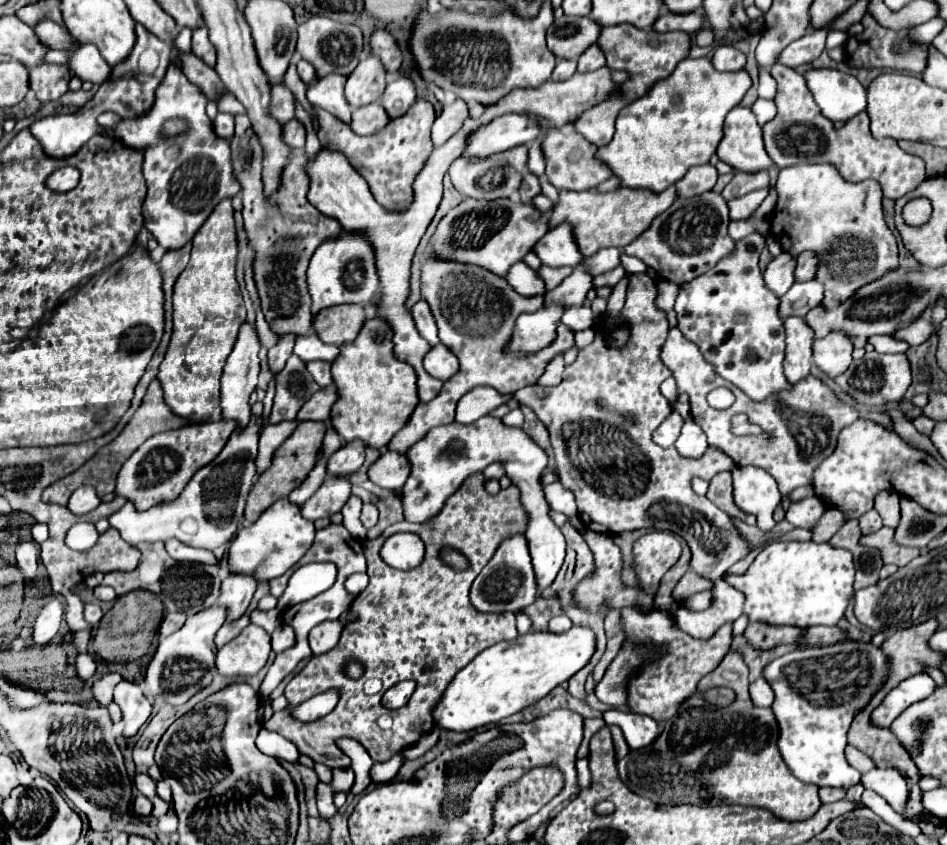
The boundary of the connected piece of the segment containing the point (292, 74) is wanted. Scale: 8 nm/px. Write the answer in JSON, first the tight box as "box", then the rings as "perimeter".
{"box":[284,64,312,117],"perimeter":[[[291,64],[284,76],[284,83],[291,90],[295,98],[312,117],[312,106],[306,98],[307,85],[299,78],[296,65]]]}

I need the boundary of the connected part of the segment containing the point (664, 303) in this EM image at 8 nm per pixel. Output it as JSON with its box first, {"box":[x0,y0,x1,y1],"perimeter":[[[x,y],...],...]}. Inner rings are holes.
{"box":[657,282,679,328],"perimeter":[[[659,282],[659,296],[657,296],[657,306],[661,306],[661,310],[669,312],[669,324],[671,328],[677,326],[677,318],[673,314],[673,302],[677,298],[679,286],[671,284],[671,282]]]}

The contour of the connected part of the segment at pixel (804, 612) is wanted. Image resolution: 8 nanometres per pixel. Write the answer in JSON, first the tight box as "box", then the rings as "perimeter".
{"box":[735,542,855,628],"perimeter":[[[771,542],[759,552],[749,570],[737,576],[735,588],[745,594],[743,614],[749,616],[749,622],[765,622],[771,626],[797,626],[797,628],[837,626],[837,622],[843,618],[849,606],[849,600],[855,594],[853,590],[855,573],[853,554],[847,550],[813,542]]]}

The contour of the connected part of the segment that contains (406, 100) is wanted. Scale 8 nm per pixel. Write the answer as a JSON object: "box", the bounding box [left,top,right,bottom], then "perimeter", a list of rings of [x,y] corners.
{"box":[381,76,417,118],"perimeter":[[[401,76],[387,86],[381,104],[385,106],[385,110],[389,110],[391,118],[399,118],[409,110],[415,98],[417,98],[417,90],[413,80],[409,76]]]}

